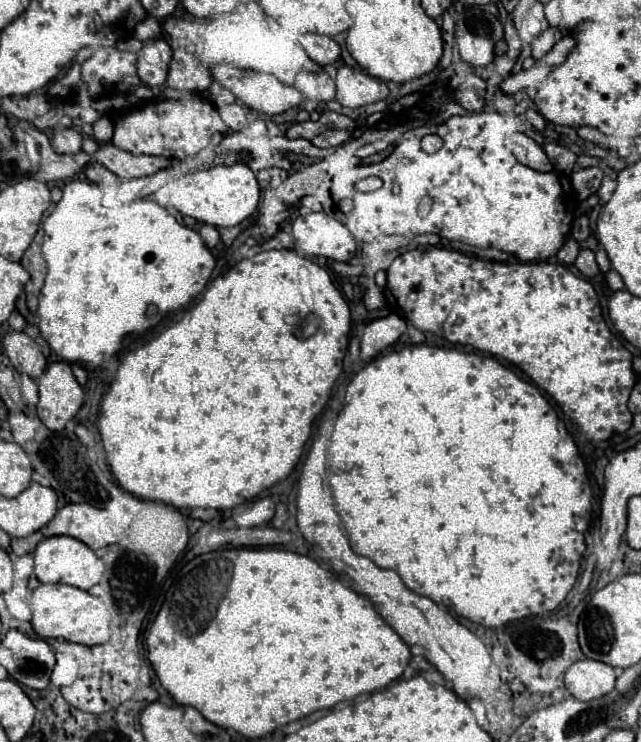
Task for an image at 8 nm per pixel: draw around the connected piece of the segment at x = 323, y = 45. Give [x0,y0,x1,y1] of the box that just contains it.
[300,34,340,66]

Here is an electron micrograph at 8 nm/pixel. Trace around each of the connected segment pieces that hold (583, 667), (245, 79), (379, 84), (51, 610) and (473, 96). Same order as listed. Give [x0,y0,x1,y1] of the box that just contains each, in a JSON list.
[[564,660,616,700],[214,68,304,114],[336,66,388,108],[32,584,110,646],[458,90,484,112]]

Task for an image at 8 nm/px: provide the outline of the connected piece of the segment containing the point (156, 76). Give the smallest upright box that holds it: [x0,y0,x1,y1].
[138,38,170,86]

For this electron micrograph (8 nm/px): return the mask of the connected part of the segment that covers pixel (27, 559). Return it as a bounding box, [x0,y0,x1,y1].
[14,554,34,580]

